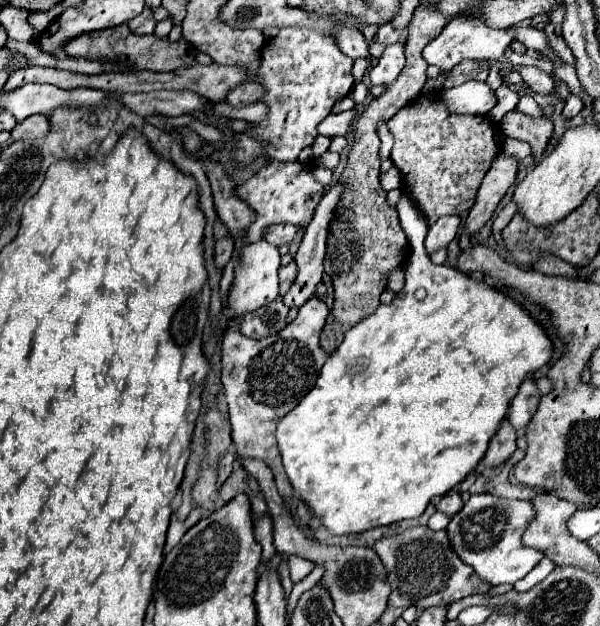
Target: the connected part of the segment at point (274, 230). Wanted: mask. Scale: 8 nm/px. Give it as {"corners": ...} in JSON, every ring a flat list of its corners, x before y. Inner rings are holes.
{"corners":[[278,223,278,225,268,227,268,231,264,231,264,239,266,239,268,243,272,243,272,245,278,247,278,245,282,245,282,243,290,243,290,241,294,239,296,231,298,231,298,227,294,227,294,225]]}

